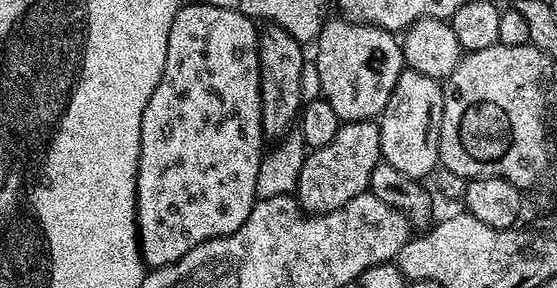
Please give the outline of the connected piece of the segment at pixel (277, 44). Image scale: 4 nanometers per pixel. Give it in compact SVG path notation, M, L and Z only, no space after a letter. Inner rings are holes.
M268 23L259 32L259 89L261 90L261 130L264 141L278 142L292 131L305 102L302 94L304 45L279 25Z

